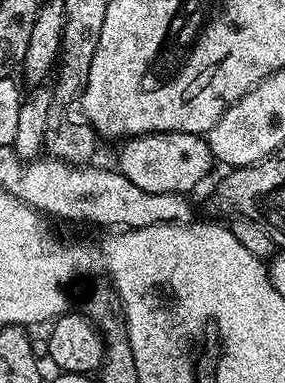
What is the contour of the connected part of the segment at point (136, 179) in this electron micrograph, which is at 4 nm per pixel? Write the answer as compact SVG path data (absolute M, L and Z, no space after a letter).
M156 131L153 135L130 137L119 147L122 148L118 151L117 170L128 177L132 185L144 189L144 193L186 195L216 167L209 142L201 135L183 131Z

